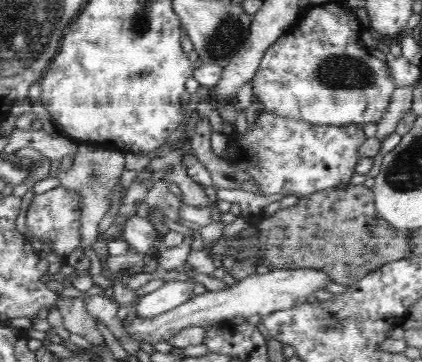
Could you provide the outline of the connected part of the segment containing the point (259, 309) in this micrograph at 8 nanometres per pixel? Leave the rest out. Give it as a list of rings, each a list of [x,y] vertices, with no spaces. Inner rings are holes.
[[[271,268],[265,274],[251,272],[243,278],[235,278],[233,284],[227,284],[219,290],[205,290],[201,294],[195,294],[183,304],[161,312],[159,316],[143,316],[137,312],[133,318],[127,318],[125,322],[122,322],[123,330],[125,330],[125,336],[131,338],[133,342],[154,346],[157,342],[169,342],[173,336],[188,327],[204,328],[207,324],[235,317],[249,318],[252,315],[264,317],[280,308],[307,301],[313,298],[313,292],[317,288],[325,289],[327,281],[329,278],[323,273],[305,268]]]

